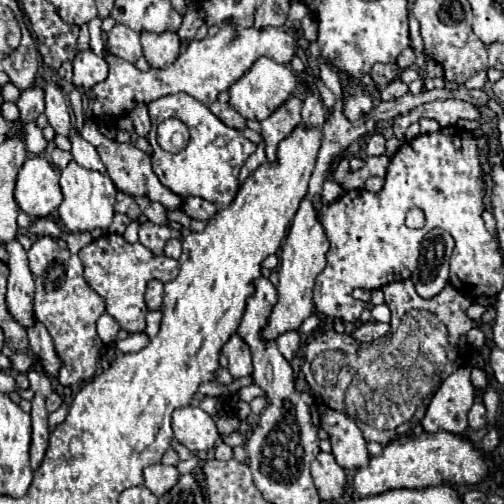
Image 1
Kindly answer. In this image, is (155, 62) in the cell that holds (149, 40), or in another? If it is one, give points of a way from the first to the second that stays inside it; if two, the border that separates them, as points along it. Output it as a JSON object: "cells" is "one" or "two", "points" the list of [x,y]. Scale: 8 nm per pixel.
{"cells":"one","points":[[154,51]]}

